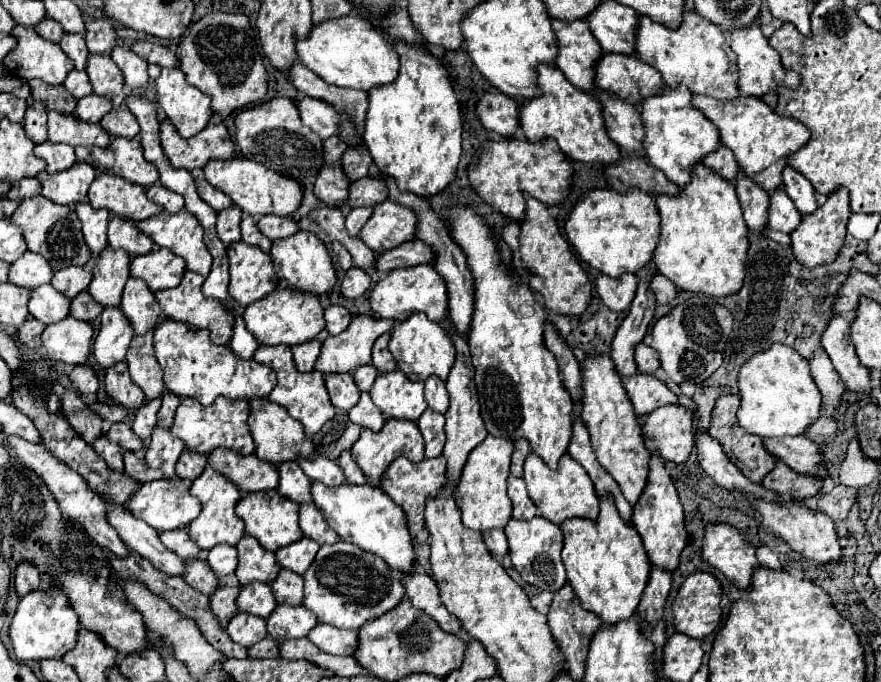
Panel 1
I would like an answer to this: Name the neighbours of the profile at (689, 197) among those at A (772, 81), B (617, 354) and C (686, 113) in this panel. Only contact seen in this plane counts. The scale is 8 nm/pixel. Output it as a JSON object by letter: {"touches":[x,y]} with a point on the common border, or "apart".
{"A":"apart","B":{"touches":[656,266]},"C":{"touches":[690,175]}}

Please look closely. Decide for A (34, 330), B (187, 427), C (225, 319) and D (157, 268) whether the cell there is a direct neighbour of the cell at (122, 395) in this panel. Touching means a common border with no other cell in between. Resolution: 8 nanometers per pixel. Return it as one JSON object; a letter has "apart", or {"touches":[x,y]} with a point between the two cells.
{"A":"apart","B":"apart","C":"apart","D":"apart"}

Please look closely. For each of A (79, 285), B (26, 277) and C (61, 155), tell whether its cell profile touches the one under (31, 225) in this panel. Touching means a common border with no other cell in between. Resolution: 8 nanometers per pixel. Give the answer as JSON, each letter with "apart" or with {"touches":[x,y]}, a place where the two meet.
{"A":{"touches":[68,266]},"B":{"touches":[44,257]},"C":"apart"}

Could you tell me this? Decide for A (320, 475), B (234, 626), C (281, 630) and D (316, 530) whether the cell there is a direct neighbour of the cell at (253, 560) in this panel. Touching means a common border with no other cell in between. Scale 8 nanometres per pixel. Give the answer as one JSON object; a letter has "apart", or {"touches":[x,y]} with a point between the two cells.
{"A":"apart","B":"apart","C":"apart","D":"apart"}

